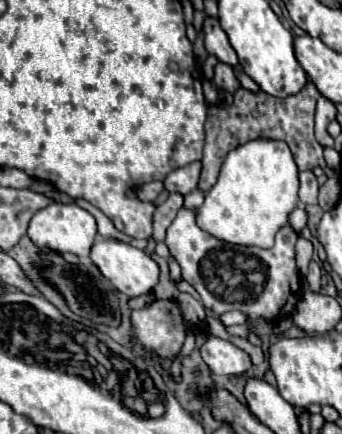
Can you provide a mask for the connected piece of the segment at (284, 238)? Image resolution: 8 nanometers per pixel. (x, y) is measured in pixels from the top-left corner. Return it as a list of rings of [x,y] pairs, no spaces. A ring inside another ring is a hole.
[[[180,209],[166,231],[170,255],[182,267],[184,281],[188,281],[200,293],[206,309],[214,313],[242,311],[250,321],[264,319],[268,323],[276,323],[278,319],[292,315],[296,307],[298,289],[302,283],[294,255],[296,239],[298,235],[290,229],[290,225],[284,225],[278,231],[272,249],[230,245],[202,231],[196,225],[194,211],[190,209]]]

